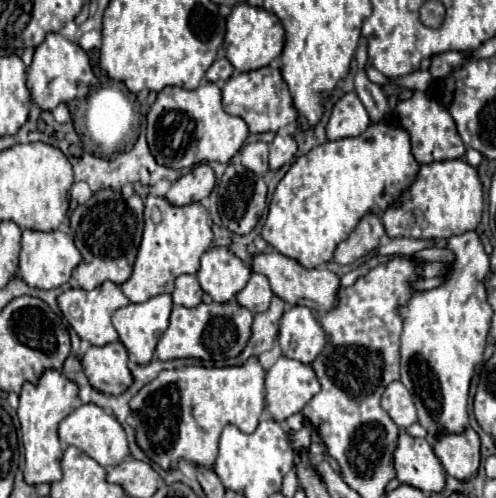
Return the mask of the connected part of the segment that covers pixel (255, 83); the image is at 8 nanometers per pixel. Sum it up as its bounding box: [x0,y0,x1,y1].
[222,66,296,134]

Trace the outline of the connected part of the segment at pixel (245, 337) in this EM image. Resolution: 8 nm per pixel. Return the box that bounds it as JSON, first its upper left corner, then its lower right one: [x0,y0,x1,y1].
[156,300,254,366]

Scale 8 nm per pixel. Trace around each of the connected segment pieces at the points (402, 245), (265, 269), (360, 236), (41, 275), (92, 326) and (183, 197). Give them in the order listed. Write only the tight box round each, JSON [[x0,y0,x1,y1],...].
[[376,238,434,256],[248,252,338,314],[334,212,384,264],[20,230,82,290],[58,282,128,346],[166,164,214,206]]

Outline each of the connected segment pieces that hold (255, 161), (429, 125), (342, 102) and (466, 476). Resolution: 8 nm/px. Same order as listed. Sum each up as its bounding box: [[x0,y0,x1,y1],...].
[[242,142,268,174],[394,92,466,164],[326,92,370,140],[434,428,480,482]]

